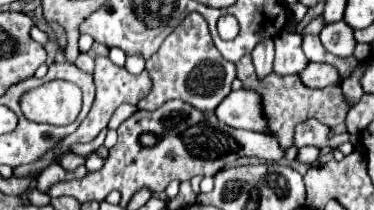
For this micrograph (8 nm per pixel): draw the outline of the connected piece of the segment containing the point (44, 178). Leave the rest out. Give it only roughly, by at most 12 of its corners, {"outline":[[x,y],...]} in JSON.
{"outline":[[52,163],[40,173],[36,187],[48,193],[54,183],[84,177],[84,165],[66,171]]}

